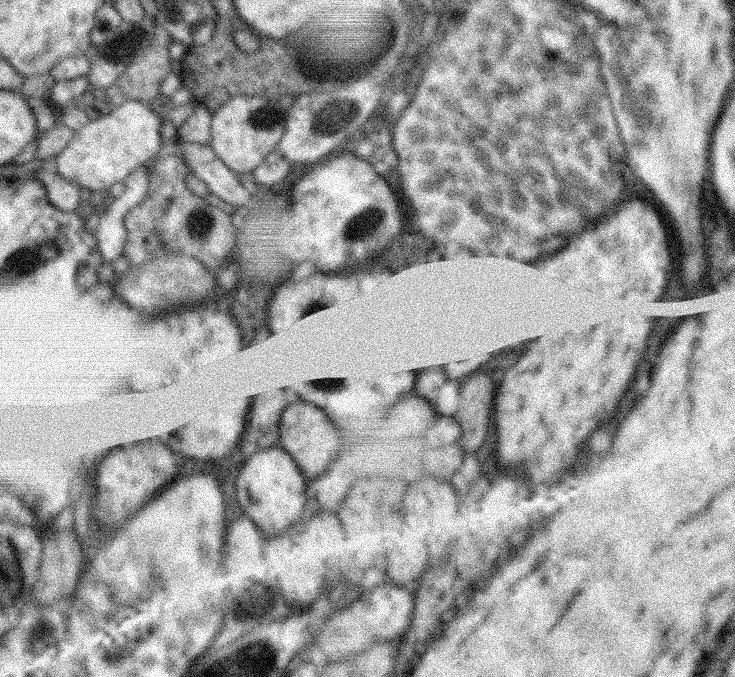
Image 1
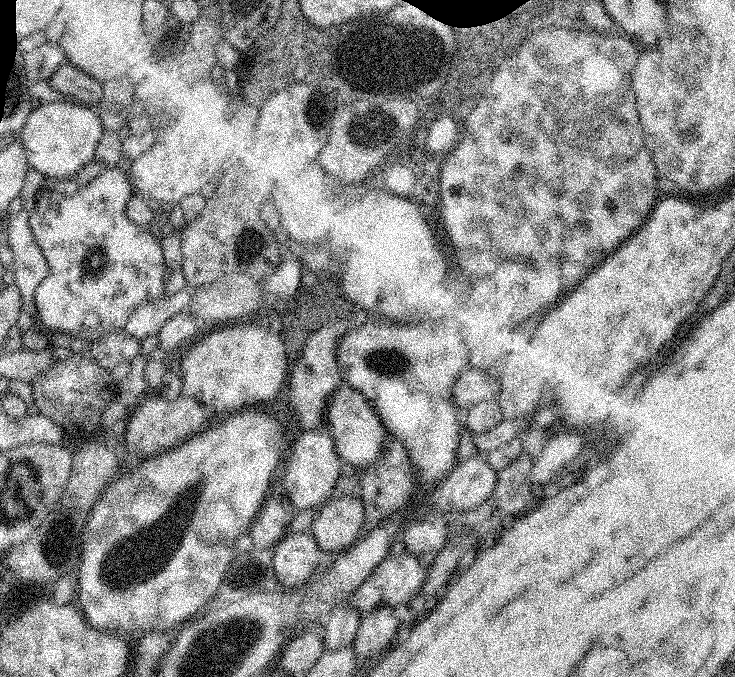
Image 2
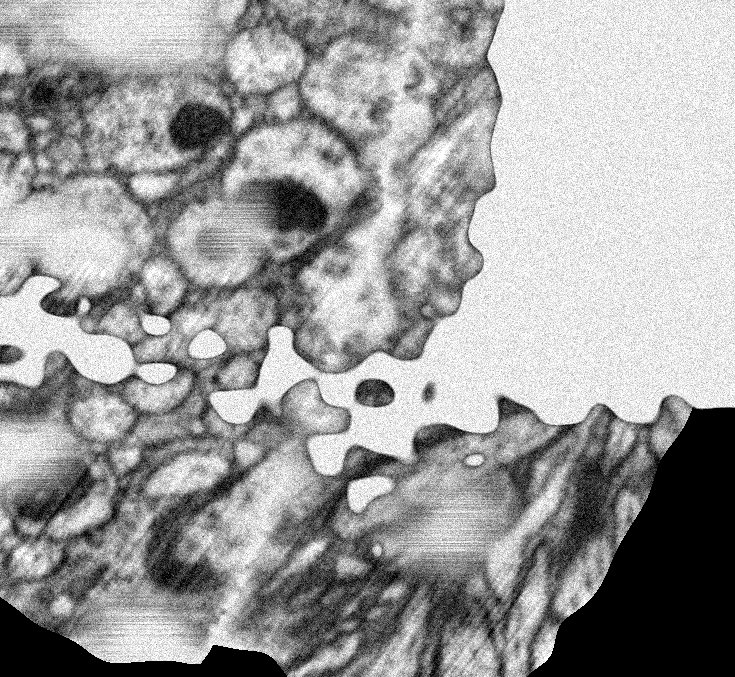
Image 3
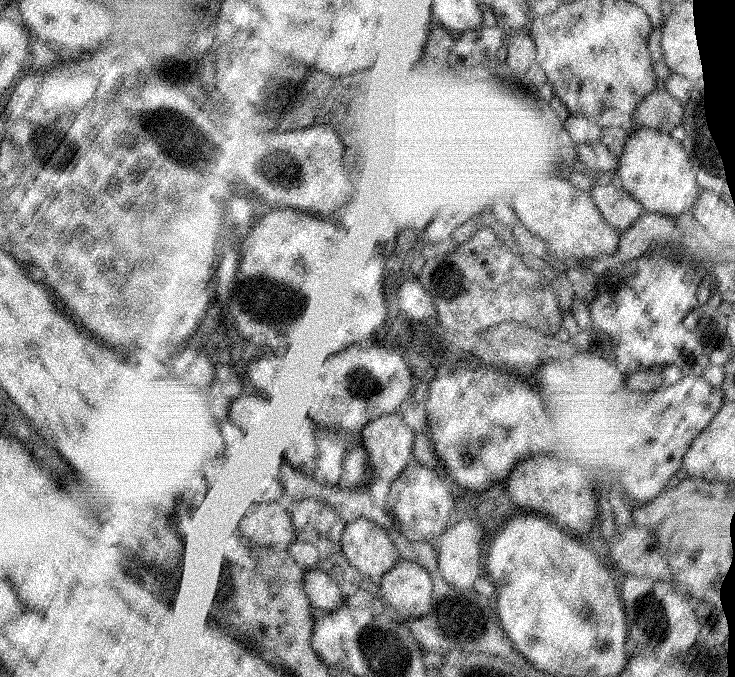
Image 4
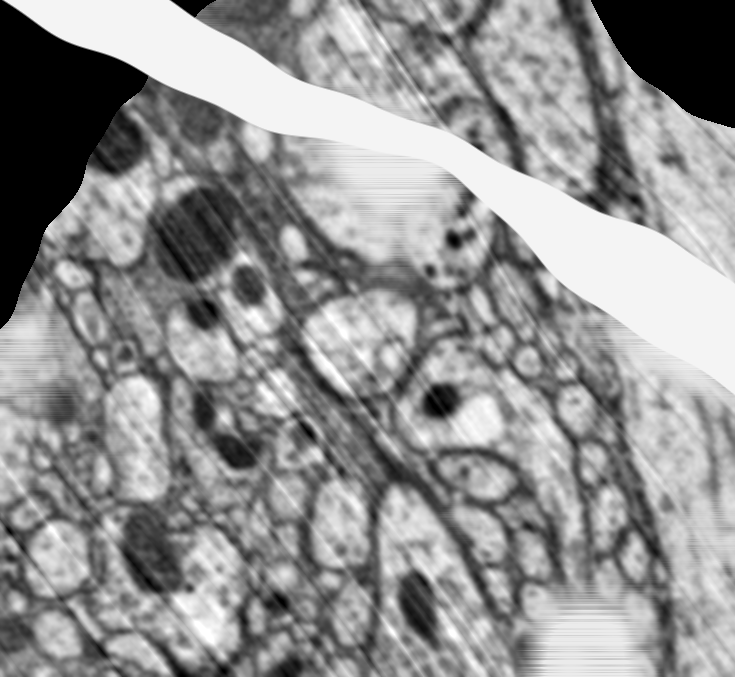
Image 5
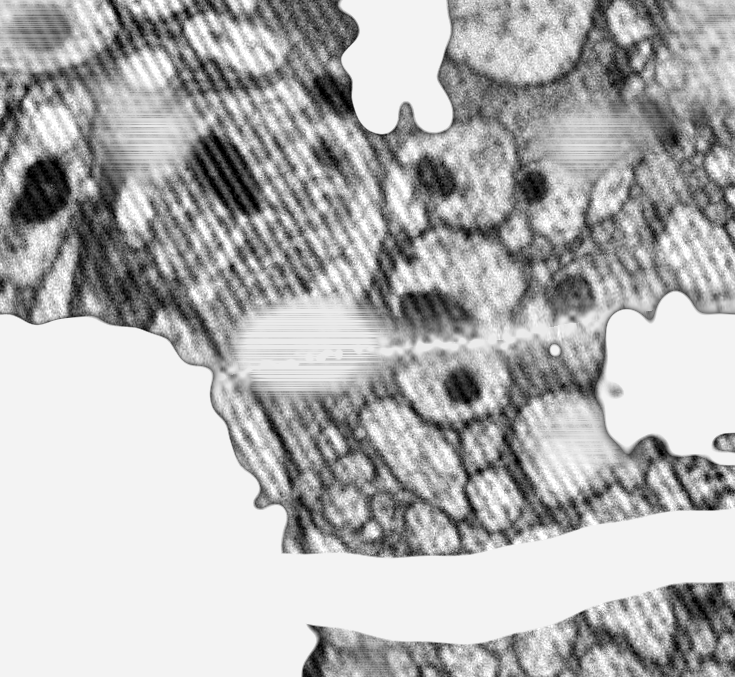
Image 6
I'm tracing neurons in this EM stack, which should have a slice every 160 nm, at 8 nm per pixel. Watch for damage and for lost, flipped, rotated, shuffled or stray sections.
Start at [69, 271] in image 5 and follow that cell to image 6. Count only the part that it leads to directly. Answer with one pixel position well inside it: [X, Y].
[625, 25]

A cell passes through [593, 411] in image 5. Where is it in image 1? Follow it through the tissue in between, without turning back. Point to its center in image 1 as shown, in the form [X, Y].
[429, 507]

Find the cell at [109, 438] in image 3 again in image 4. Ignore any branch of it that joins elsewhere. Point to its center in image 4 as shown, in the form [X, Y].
[406, 587]

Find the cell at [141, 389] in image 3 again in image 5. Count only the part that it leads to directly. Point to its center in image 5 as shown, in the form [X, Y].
[533, 552]

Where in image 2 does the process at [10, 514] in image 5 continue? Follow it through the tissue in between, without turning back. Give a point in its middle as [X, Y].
[67, 80]

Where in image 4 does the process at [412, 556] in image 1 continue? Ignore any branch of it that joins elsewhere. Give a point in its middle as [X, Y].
[321, 592]

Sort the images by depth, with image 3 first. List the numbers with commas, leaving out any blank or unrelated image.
3, 6, 4, 1, 2, 5

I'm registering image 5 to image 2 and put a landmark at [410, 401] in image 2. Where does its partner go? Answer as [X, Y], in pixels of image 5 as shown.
[468, 425]

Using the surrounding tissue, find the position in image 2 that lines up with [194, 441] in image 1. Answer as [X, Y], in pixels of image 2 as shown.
[221, 416]

